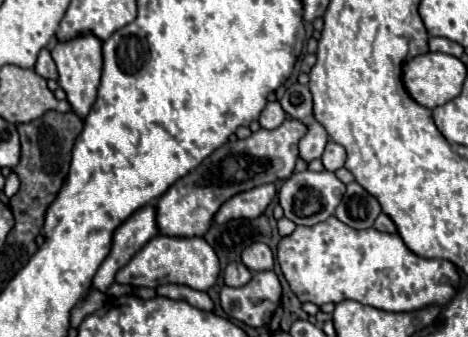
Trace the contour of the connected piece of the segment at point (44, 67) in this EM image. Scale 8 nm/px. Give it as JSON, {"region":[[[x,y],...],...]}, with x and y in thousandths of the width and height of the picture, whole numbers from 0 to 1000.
{"region":[[[94,142],[85,160],[81,160],[81,178],[77,178],[77,196],[73,208],[98,231],[98,237],[124,237],[124,208],[120,208],[120,190],[103,154],[103,142]]]}

